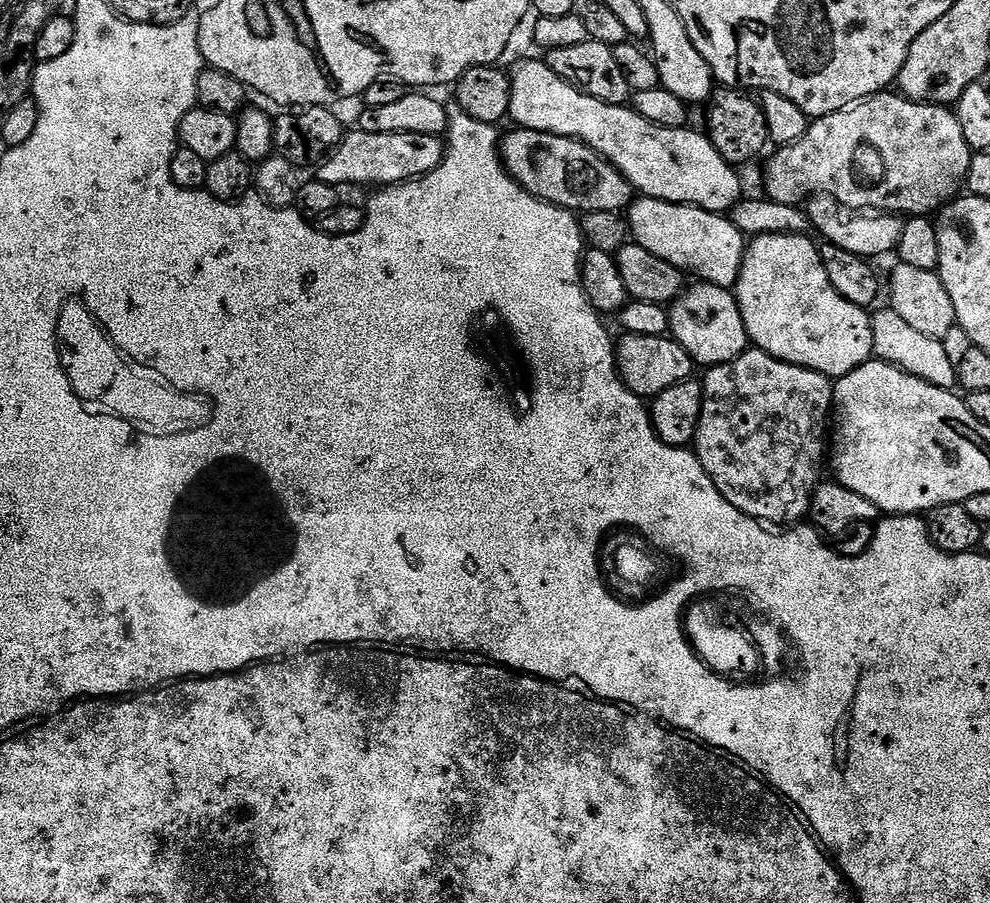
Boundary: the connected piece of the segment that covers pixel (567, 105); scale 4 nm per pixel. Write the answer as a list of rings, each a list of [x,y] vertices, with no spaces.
[[[543,59],[524,60],[516,69],[511,69],[512,97],[508,115],[513,125],[538,130],[555,136],[581,140],[590,145],[599,156],[605,156],[633,186],[637,193],[653,200],[665,200],[671,204],[692,204],[708,212],[731,213],[740,203],[740,176],[735,167],[725,162],[722,154],[712,145],[703,131],[692,132],[687,128],[663,128],[646,122],[636,109],[622,104],[607,104],[598,98],[579,92],[570,82],[558,78]]]

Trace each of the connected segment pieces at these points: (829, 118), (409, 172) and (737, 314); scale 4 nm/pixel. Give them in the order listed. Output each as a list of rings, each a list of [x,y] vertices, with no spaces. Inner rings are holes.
[[[885,90],[848,108],[815,117],[809,123],[808,133],[798,138],[798,142],[777,147],[769,158],[764,168],[763,191],[767,199],[800,206],[807,196],[825,192],[828,196],[837,196],[848,208],[860,208],[856,210],[908,212],[909,217],[935,213],[961,195],[974,155],[955,111],[937,104],[909,100],[895,91]]]
[[[349,131],[340,145],[328,153],[319,165],[318,178],[327,184],[376,184],[391,186],[418,180],[433,172],[444,161],[446,144],[441,137],[430,134],[370,134]]]
[[[696,282],[693,288],[692,285],[685,287],[679,298],[672,301],[670,305],[670,336],[691,354],[697,365],[704,364],[703,366],[730,362],[748,351],[750,347],[748,331],[744,325],[742,310],[740,303],[736,300],[735,291],[707,282]]]

